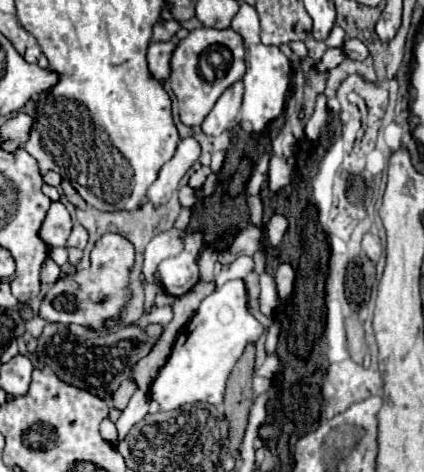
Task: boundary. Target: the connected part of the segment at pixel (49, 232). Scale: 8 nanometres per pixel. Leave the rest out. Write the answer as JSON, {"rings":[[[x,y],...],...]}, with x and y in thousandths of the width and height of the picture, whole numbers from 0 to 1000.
{"rings":[[[130,426],[120,430],[120,443],[97,477],[97,506],[125,528],[125,523],[153,523],[158,515],[158,502],[167,498],[167,485],[172,485],[172,468],[163,460],[163,447],[153,443],[149,430]]]}

